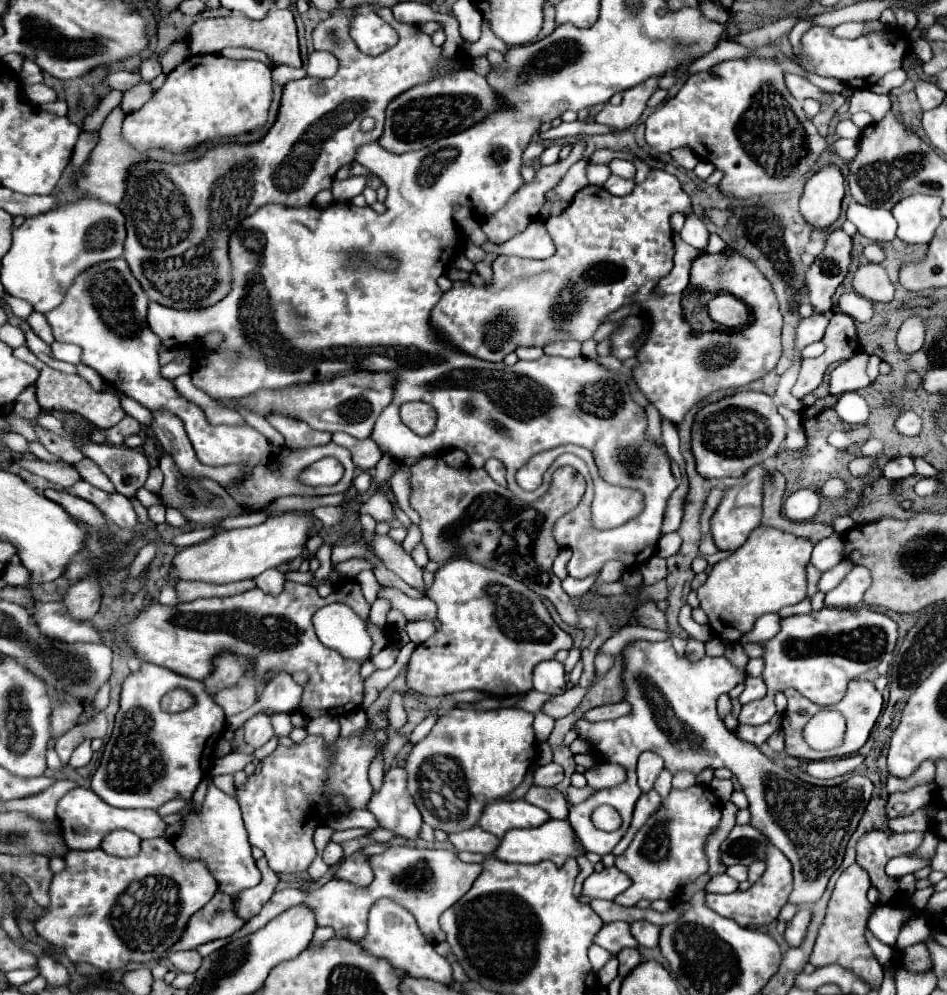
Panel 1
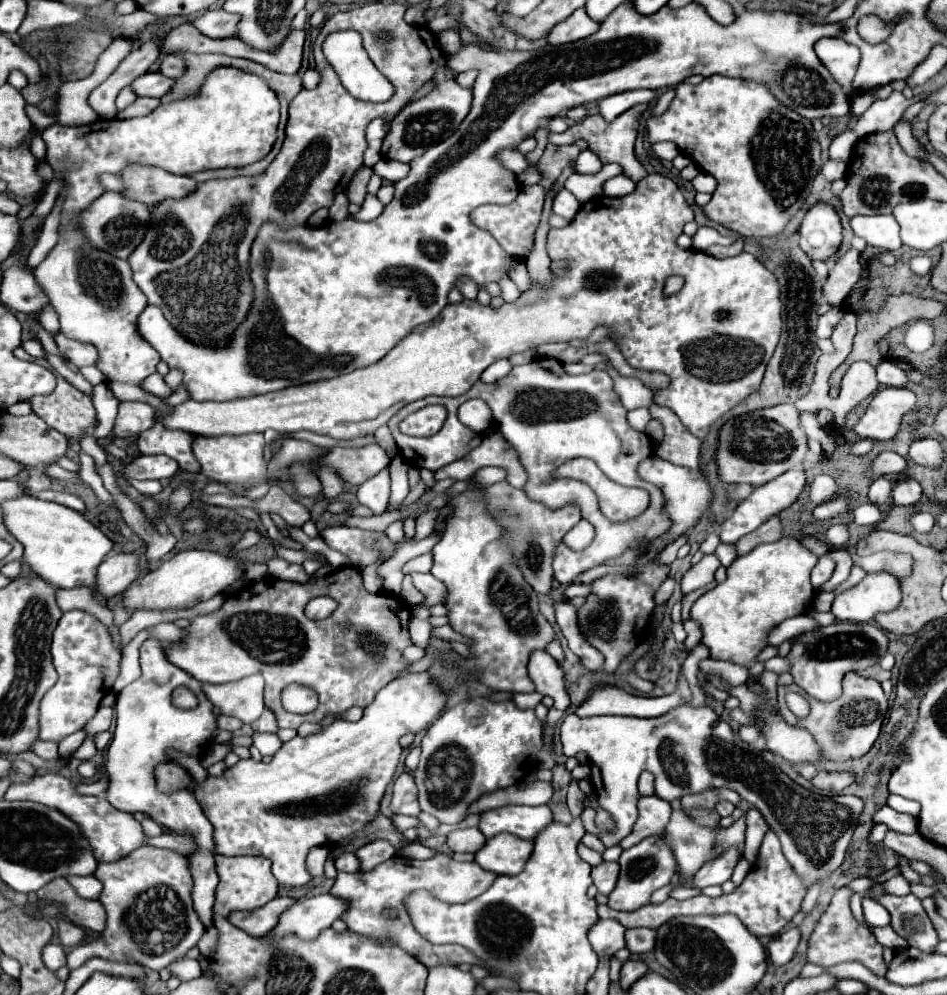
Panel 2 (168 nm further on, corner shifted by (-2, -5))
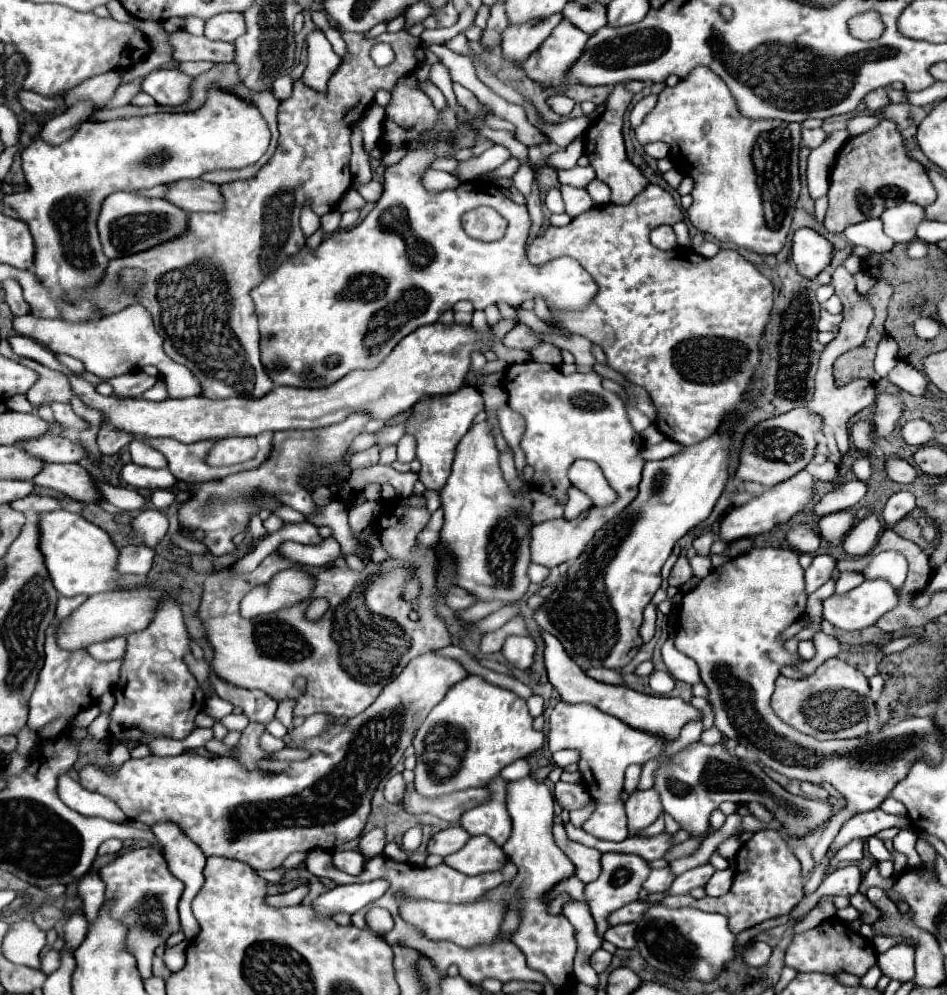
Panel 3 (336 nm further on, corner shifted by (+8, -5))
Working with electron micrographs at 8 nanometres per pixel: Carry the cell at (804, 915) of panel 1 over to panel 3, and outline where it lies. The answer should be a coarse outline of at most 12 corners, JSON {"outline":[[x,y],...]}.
{"outline":[[764,941],[746,947],[742,961],[750,967],[762,967],[772,955]]}

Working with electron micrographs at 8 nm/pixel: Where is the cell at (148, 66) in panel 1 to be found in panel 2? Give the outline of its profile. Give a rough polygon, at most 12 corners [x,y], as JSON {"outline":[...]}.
{"outline":[[162,55],[158,73],[180,77],[184,61],[176,55]]}

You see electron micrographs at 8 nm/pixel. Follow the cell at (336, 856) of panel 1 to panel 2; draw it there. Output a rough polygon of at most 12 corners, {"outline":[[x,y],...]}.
{"outline":[[344,851],[336,857],[336,869],[346,873],[358,871],[354,853]]}

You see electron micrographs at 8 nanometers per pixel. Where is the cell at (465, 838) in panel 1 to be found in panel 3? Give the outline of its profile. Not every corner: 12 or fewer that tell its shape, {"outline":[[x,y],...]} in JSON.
{"outline":[[462,827],[438,831],[426,851],[446,857],[458,851],[470,835]]}

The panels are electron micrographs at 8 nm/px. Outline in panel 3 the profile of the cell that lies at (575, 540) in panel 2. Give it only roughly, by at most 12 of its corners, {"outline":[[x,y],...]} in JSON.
{"outline":[[568,487],[568,501],[564,505],[566,519],[576,519],[592,507],[591,499]]}

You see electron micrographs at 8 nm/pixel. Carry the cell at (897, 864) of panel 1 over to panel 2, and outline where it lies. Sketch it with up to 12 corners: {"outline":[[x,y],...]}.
{"outline":[[859,877],[847,884],[854,893],[863,893],[876,882]]}

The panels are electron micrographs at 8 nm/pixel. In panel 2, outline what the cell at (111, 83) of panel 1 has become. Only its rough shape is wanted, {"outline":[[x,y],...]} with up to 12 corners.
{"outline":[[144,73],[130,87],[138,97],[162,97],[174,79]]}

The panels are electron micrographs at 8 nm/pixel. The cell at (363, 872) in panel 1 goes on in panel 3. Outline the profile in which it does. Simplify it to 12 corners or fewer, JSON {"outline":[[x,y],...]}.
{"outline":[[382,827],[360,839],[358,851],[366,859],[380,855],[386,845]]}

